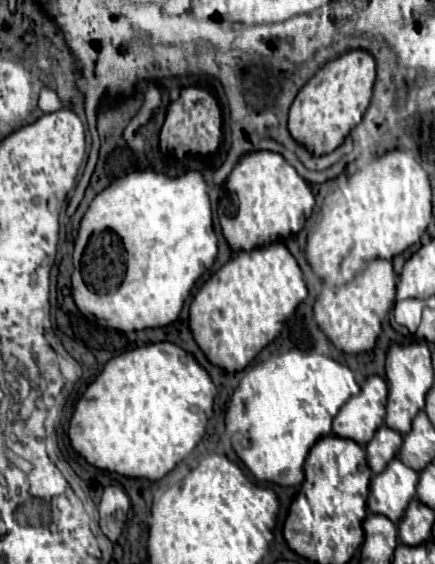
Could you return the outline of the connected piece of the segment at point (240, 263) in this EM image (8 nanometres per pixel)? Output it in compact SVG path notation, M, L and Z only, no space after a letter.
M270 242L250 252L240 250L234 252L232 258L198 288L190 304L190 330L194 334L194 340L204 350L212 364L222 366L228 372L236 372L246 368L250 360L280 334L286 318L296 310L296 306L304 298L306 284L302 278L302 270L294 256L284 246L284 242Z

